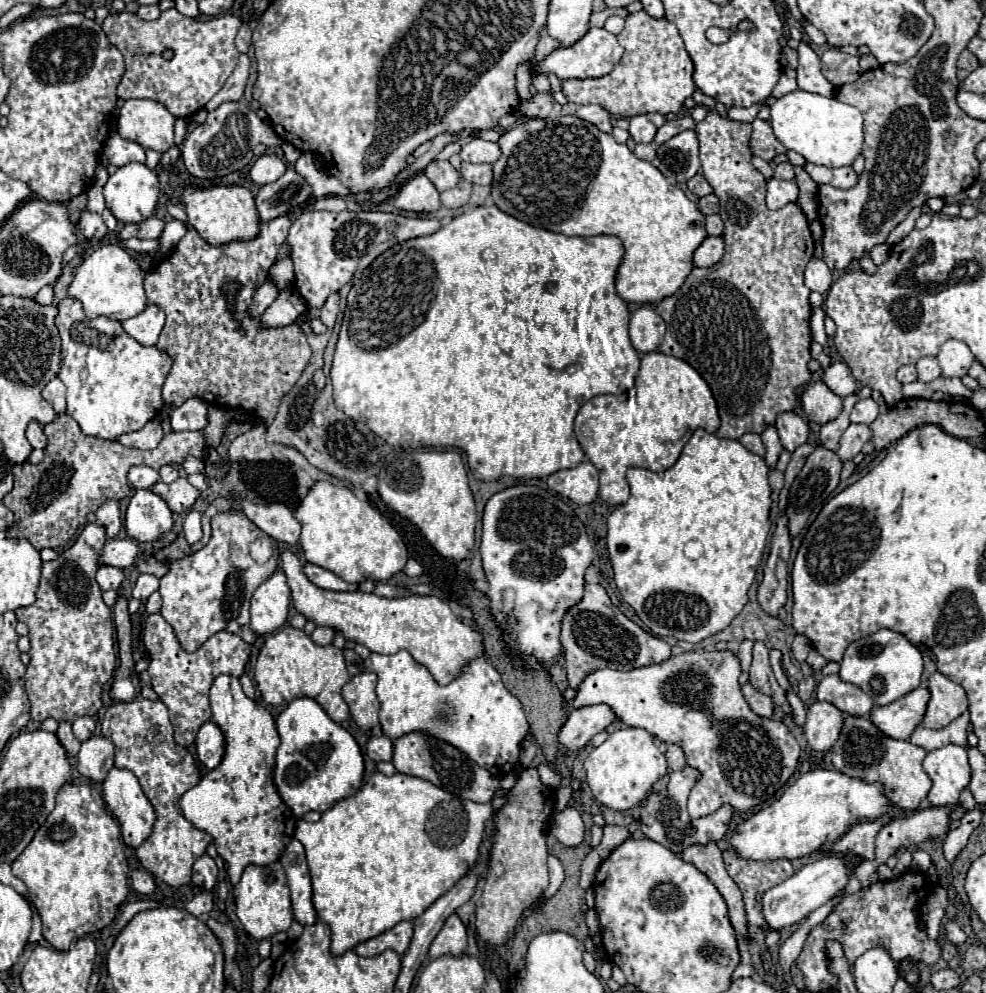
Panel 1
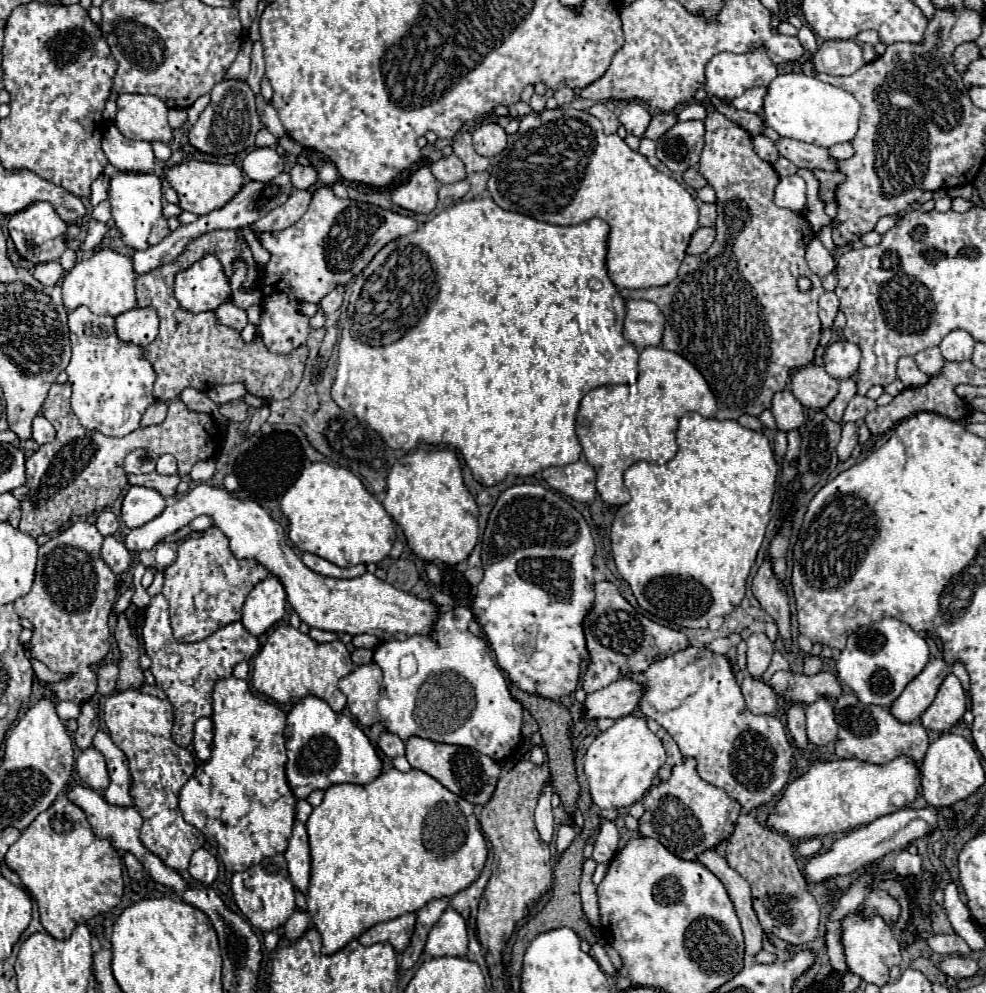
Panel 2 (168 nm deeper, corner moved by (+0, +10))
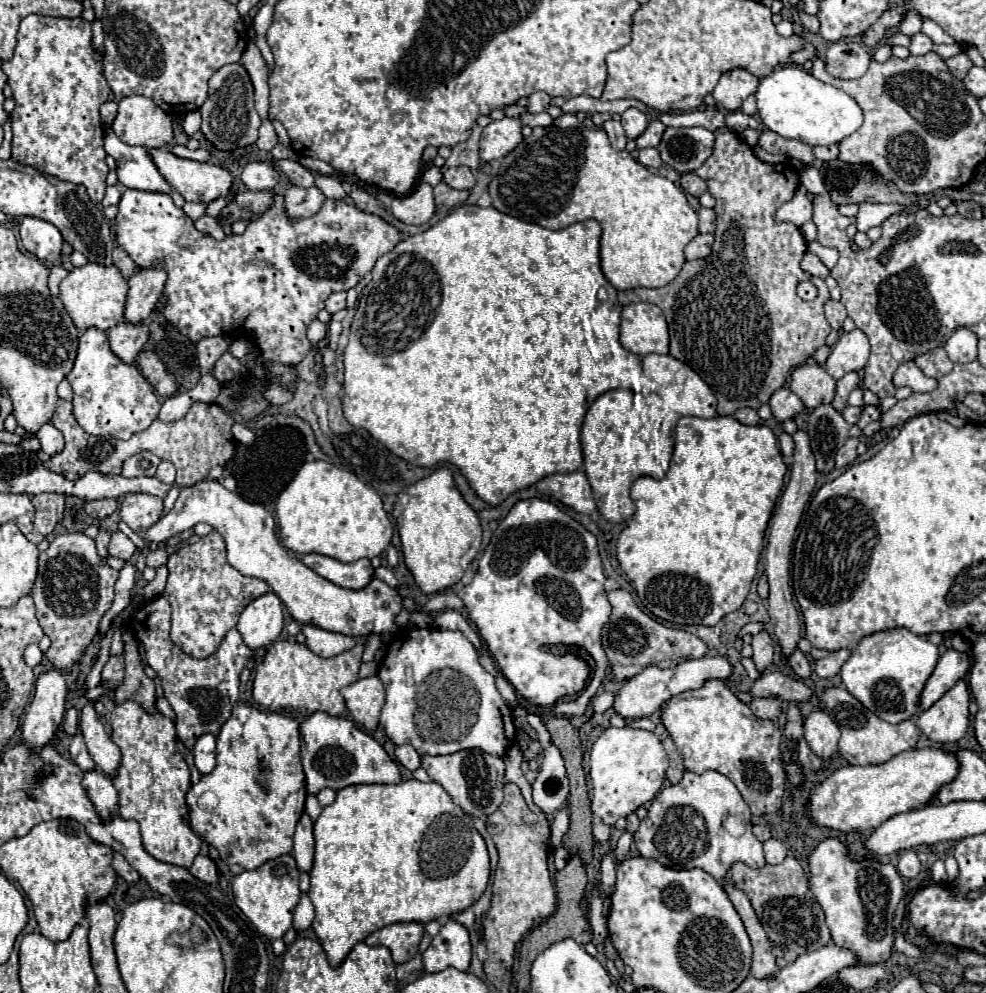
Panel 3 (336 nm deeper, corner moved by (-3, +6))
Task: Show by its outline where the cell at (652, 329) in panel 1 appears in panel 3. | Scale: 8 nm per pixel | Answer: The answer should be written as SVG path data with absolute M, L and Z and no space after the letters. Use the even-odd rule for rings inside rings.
M632 303L622 309L620 343L636 355L668 353L668 325L652 303Z

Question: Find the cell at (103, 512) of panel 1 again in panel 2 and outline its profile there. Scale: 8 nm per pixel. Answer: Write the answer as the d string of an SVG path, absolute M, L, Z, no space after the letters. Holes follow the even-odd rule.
M103 511L103 513L99 513L99 517L97 517L97 531L101 533L101 535L113 535L115 531L117 531L117 527L119 527L119 521L117 521L117 517L111 513L111 511Z

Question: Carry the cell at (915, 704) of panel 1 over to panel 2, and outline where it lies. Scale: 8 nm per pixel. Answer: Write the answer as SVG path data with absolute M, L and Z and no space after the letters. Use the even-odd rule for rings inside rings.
M941 657L931 659L927 667L905 687L901 697L893 703L891 713L905 723L917 721L923 715L923 711L933 703L937 689L949 673L951 667Z

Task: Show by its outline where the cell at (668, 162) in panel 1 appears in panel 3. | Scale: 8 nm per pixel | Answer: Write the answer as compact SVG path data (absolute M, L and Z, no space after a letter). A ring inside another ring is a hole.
M668 127L658 145L658 151L666 165L684 175L698 169L710 157L712 147L714 133L704 127Z

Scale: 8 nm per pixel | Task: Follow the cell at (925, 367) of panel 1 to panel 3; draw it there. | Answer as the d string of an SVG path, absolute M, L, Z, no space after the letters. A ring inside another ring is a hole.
M936 347L928 353L922 353L914 361L926 377L934 377L934 379L940 379L942 375L946 375L954 367L954 363L948 359L948 355L942 347Z

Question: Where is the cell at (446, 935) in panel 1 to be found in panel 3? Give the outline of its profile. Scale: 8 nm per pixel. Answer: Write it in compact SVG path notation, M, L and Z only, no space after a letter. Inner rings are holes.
M450 919L432 939L430 947L422 955L422 961L428 973L436 973L446 967L456 967L460 971L466 971L470 965L468 929L462 923Z

